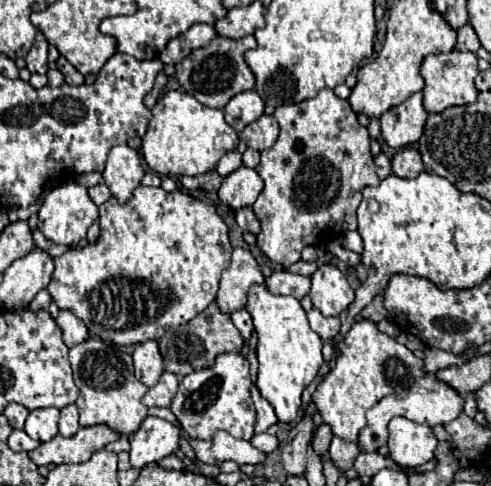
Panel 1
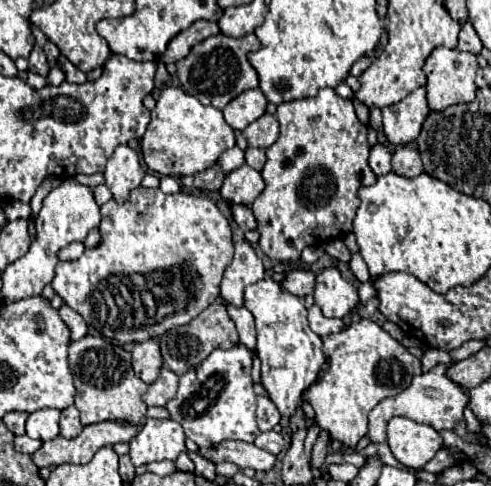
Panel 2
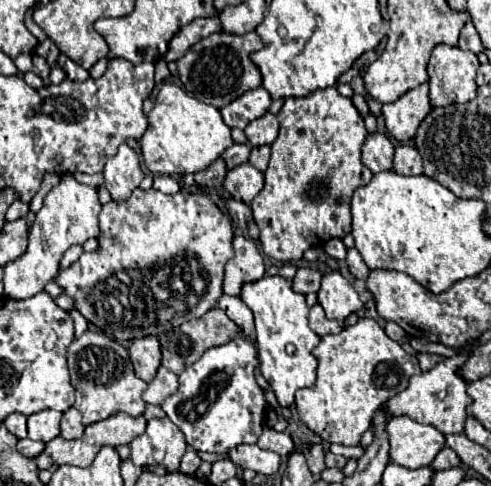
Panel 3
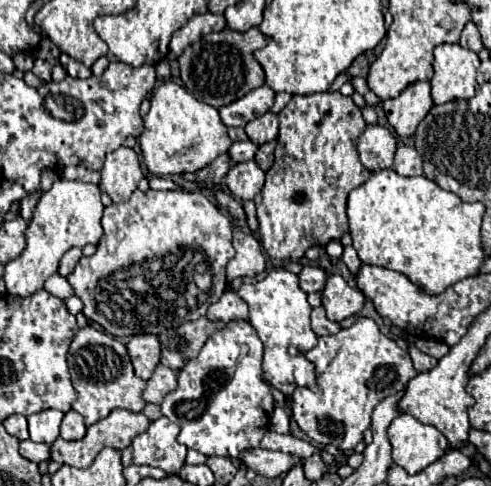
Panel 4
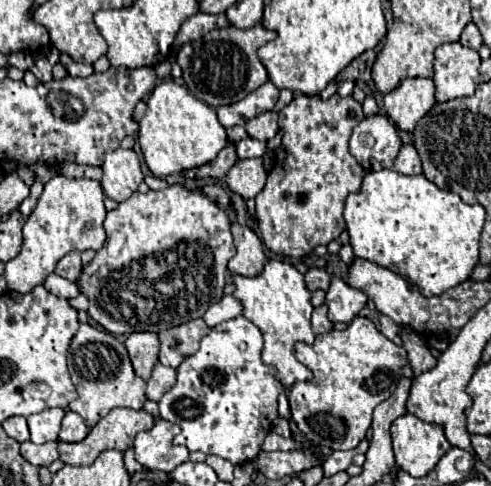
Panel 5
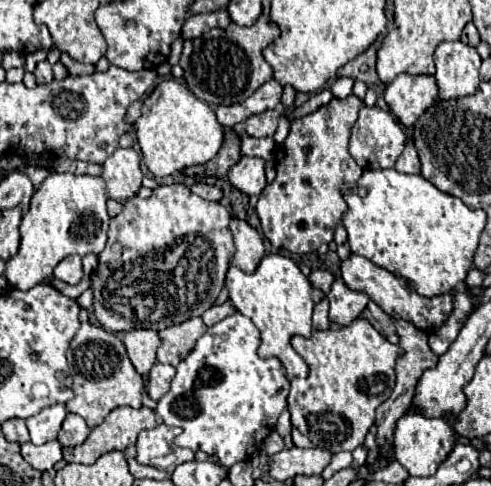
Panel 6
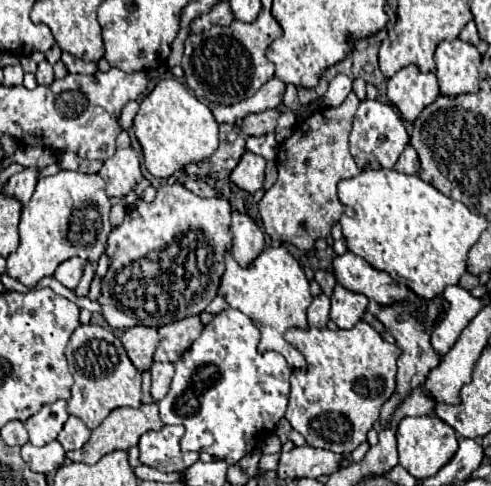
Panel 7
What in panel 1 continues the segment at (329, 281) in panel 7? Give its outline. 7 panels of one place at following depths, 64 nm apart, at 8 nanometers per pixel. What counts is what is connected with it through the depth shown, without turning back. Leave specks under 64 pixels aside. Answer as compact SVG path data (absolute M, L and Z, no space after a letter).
M276 270L270 278L266 278L266 286L270 292L290 294L290 296L296 296L298 300L302 300L310 292L310 284L312 284L310 276L292 274L286 270Z

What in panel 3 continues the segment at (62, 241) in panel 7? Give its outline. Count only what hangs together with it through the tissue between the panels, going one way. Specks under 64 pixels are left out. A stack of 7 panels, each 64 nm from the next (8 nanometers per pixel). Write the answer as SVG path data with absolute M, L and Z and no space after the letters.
M62 176L60 184L46 194L40 212L36 212L36 220L28 232L28 250L20 258L4 266L4 294L22 300L42 292L46 282L58 276L58 262L70 246L82 246L88 238L98 238L100 208L102 204L94 186L80 184L72 176Z

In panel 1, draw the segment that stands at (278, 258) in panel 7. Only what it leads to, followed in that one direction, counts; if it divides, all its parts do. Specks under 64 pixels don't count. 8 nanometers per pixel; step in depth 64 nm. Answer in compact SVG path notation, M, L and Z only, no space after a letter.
M252 284L246 310L258 334L258 390L274 406L280 422L294 422L300 414L300 396L322 366L322 340L308 326L306 312L294 296L276 296L264 284Z

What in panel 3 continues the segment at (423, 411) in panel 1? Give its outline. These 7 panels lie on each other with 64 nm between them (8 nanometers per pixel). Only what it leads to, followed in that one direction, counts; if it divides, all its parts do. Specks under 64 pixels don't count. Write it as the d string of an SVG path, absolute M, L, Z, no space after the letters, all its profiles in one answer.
M472 342L464 344L454 356L444 358L432 370L412 376L408 388L386 402L390 416L406 414L420 424L434 426L442 434L464 434L464 424L468 418L466 408L472 404L472 398L466 394L466 380L460 376L460 368L466 364L466 360L470 356L470 346L472 346Z

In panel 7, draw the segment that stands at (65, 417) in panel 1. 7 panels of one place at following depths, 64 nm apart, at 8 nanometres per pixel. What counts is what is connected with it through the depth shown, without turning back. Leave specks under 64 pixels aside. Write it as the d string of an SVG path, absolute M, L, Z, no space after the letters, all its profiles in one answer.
M70 416L68 422L64 424L62 432L58 434L58 442L62 444L62 448L66 452L80 450L88 442L88 438L90 438L88 426L80 418L76 418L76 416Z

